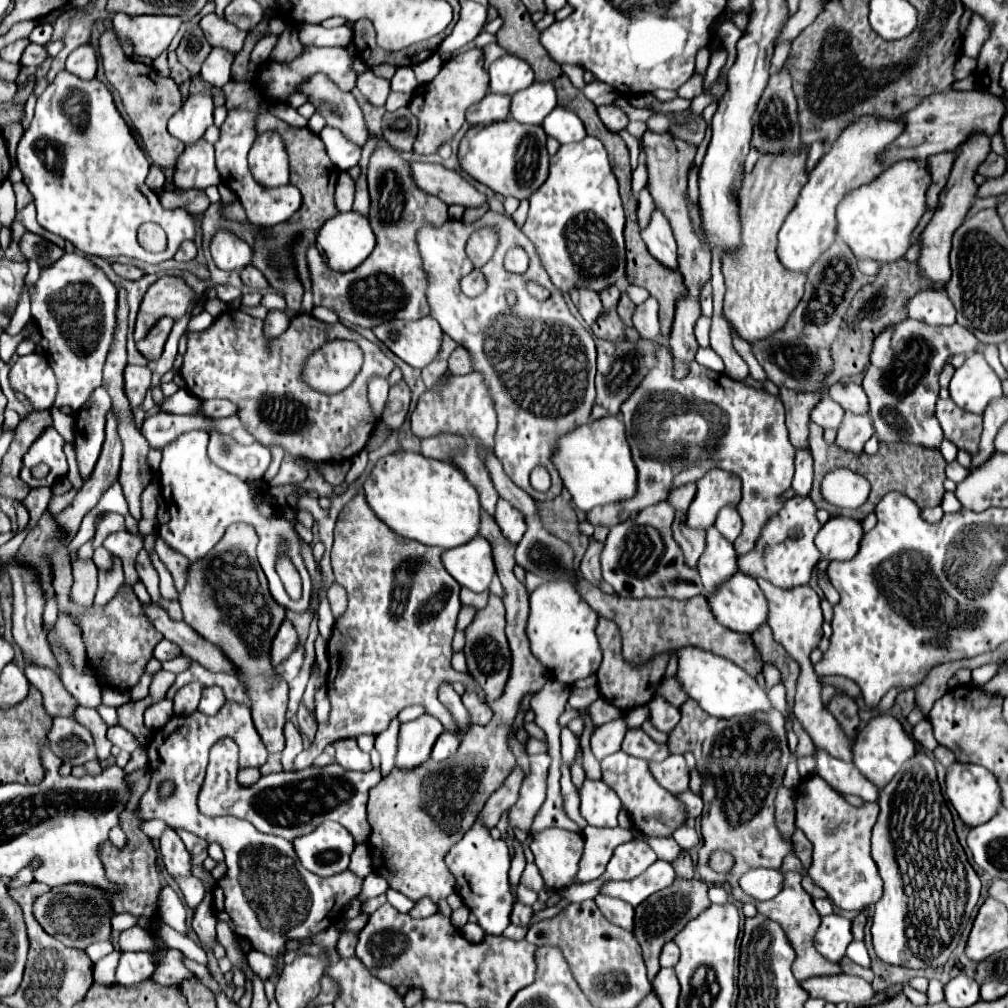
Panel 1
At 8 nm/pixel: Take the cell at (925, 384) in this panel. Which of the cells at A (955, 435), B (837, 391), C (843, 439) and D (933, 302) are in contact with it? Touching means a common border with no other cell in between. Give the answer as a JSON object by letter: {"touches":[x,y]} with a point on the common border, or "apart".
{"A":{"touches":[938,419]},"B":{"touches":[866,395]},"C":{"touches":[872,422]},"D":{"touches":[930,324]}}

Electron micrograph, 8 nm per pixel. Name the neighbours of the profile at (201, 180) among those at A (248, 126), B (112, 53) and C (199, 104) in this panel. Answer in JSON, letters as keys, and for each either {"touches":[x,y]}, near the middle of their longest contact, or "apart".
{"A":{"touches":[215,163]},"B":{"touches":[178,156]},"C":{"touches":[195,142]}}

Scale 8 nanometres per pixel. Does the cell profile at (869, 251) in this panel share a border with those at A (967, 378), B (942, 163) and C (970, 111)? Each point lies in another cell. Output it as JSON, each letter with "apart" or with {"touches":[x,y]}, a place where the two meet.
{"A":"apart","B":{"touches":[928,185]},"C":{"touches":[906,159]}}

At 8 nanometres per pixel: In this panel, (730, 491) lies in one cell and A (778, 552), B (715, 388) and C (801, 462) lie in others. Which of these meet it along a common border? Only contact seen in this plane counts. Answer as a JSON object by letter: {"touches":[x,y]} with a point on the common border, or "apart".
{"A":"apart","B":{"touches":[728,472]},"C":"apart"}

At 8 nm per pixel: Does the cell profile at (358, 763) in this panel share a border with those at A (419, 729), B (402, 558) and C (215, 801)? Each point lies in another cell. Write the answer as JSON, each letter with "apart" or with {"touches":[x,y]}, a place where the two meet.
{"A":"apart","B":{"touches":[339,739]},"C":{"touches":[350,769]}}

